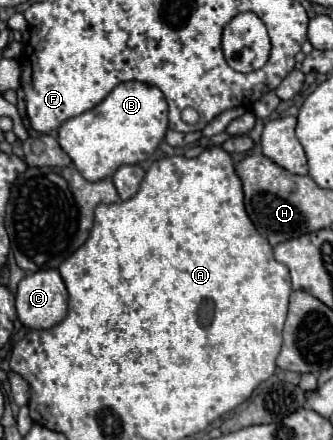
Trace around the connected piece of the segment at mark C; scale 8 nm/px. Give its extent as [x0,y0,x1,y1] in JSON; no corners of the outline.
[16,270,68,330]

